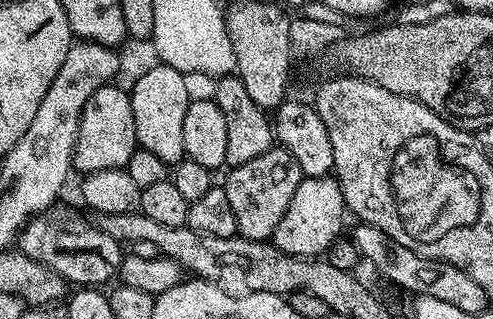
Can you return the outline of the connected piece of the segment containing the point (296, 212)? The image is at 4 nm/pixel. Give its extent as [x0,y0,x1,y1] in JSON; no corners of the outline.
[271,175,346,257]

